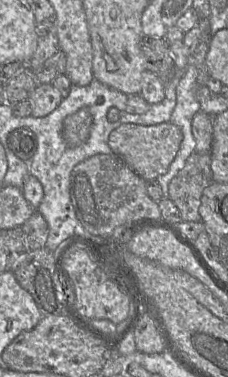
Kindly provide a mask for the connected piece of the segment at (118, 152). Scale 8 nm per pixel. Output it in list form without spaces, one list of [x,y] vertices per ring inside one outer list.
[[[165,122],[153,126],[124,123],[109,135],[112,153],[121,158],[145,181],[156,180],[168,172],[177,156],[183,140],[183,133],[176,125]]]

